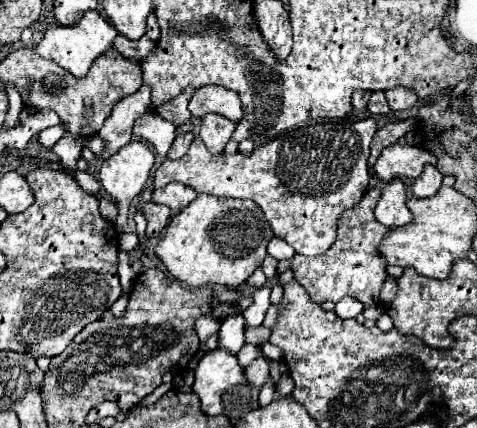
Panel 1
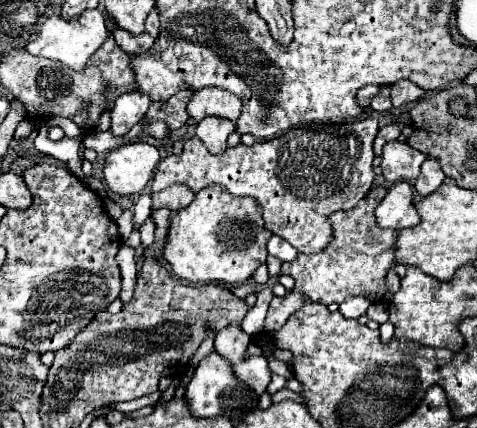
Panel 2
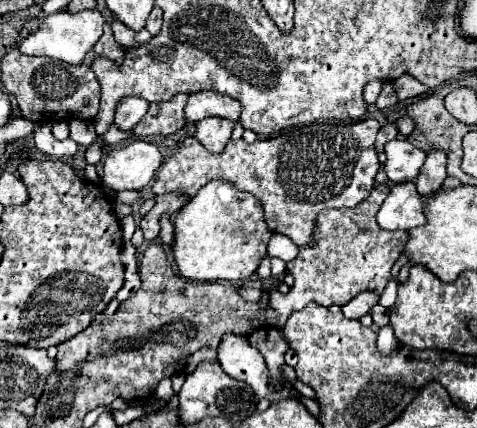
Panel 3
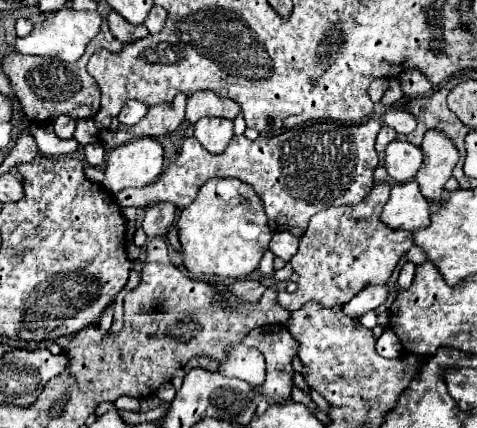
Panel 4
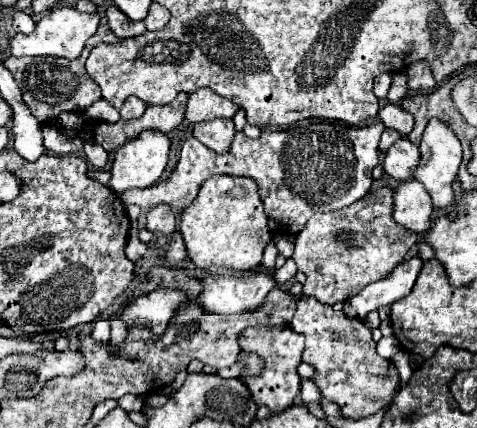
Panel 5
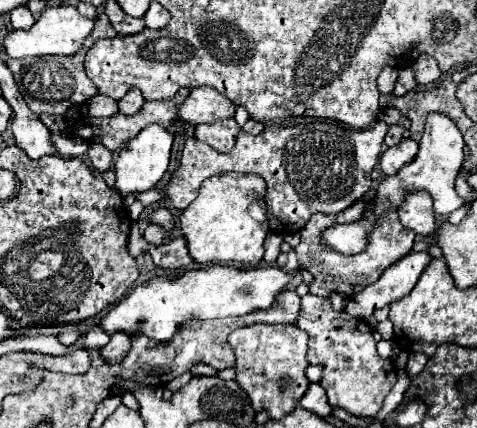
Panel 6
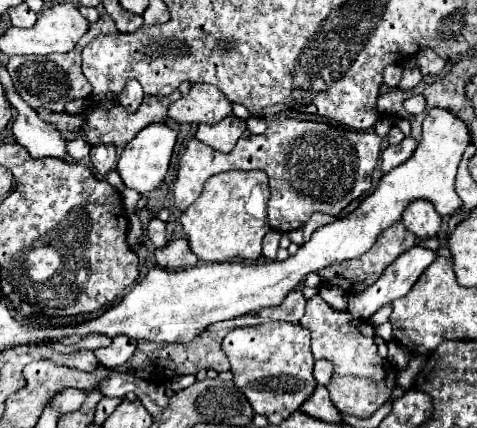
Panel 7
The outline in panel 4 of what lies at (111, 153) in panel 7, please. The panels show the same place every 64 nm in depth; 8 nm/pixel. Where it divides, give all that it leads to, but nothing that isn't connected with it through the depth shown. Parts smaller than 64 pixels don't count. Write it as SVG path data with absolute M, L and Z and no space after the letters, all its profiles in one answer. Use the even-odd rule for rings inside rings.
M100 142L86 146L86 148L84 148L84 154L86 154L86 162L88 162L90 166L100 166L100 164L104 164L104 148L102 148Z

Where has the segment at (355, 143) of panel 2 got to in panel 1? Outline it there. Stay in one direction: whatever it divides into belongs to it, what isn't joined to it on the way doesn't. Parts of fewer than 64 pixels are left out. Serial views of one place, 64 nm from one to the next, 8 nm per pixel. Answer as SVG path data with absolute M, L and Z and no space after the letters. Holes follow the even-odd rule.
M364 118L356 122L340 120L340 122L324 122L312 124L306 128L294 128L290 132L280 134L272 142L256 148L250 158L236 154L210 154L200 138L194 138L190 150L180 160L164 160L154 172L152 184L154 188L164 188L168 182L182 182L190 186L196 194L212 194L226 198L250 198L262 210L266 220L272 226L274 236L288 242L296 254L304 256L320 256L324 254L336 240L338 218L344 210L352 208L360 202L368 188L368 154L370 140L376 134L378 126L374 118Z

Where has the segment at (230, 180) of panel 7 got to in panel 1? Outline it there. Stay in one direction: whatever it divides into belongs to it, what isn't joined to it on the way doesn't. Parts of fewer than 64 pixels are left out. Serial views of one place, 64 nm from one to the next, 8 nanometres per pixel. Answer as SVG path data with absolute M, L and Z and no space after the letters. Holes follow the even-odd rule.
M198 196L168 222L154 254L176 280L188 286L200 288L206 284L222 284L238 288L256 268L260 268L272 238L270 224L256 202Z

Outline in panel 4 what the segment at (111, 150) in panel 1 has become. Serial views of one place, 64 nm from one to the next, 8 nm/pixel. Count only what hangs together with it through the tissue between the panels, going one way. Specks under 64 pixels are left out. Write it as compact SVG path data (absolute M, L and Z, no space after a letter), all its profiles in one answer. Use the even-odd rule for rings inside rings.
M128 100L122 106L120 114L118 114L118 122L122 126L134 126L134 124L138 124L140 118L144 118L146 110L148 110L148 106L144 102L140 102L140 100Z

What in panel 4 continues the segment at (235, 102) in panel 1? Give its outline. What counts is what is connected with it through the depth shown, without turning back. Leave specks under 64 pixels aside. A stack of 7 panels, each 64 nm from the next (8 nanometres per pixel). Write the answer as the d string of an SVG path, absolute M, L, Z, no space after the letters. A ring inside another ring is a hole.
M200 90L188 96L186 104L186 120L190 124L196 124L204 116L218 116L218 118L228 118L234 120L240 114L240 106L230 100L214 94L212 90Z

